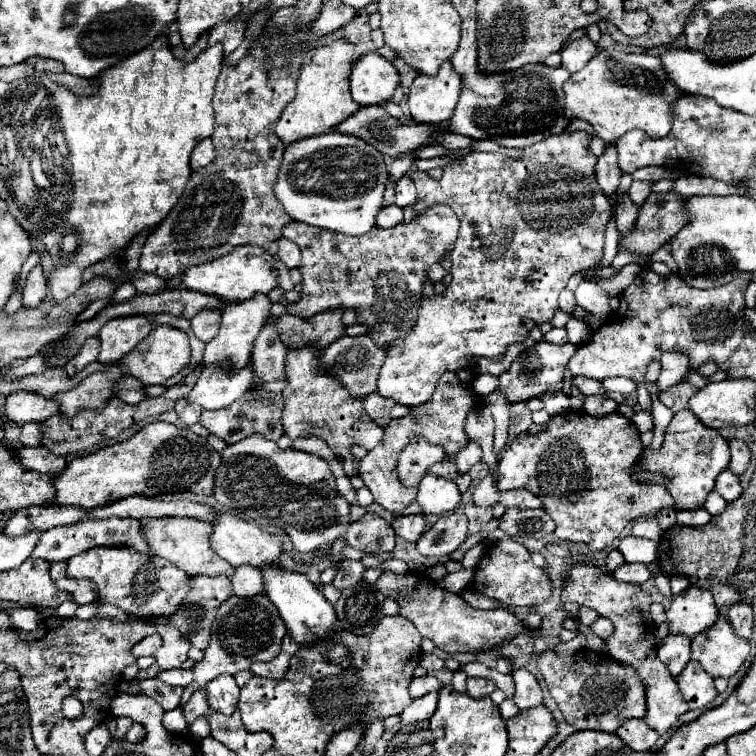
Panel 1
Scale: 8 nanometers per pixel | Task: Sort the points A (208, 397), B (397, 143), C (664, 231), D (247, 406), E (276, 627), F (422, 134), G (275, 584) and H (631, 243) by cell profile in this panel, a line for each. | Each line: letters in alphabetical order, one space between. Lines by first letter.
A
B F
C H
D
E
G

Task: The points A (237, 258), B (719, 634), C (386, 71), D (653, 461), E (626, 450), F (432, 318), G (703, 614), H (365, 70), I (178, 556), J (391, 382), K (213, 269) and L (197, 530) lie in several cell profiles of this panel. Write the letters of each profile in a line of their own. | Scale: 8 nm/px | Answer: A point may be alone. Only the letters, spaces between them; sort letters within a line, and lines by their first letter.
A K
B
C H
D
E
F J
G
I L

